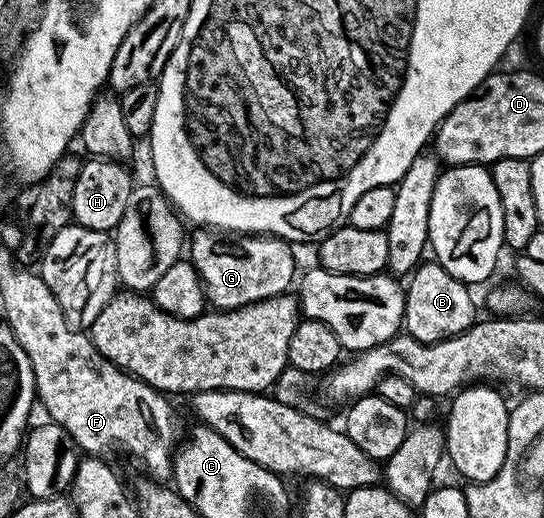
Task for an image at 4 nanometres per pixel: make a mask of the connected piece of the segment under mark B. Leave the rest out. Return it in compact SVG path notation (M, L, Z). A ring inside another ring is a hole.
M421 263L412 270L404 290L404 324L407 336L422 343L450 339L469 329L477 320L473 290L464 282L454 279L450 271L435 263Z

